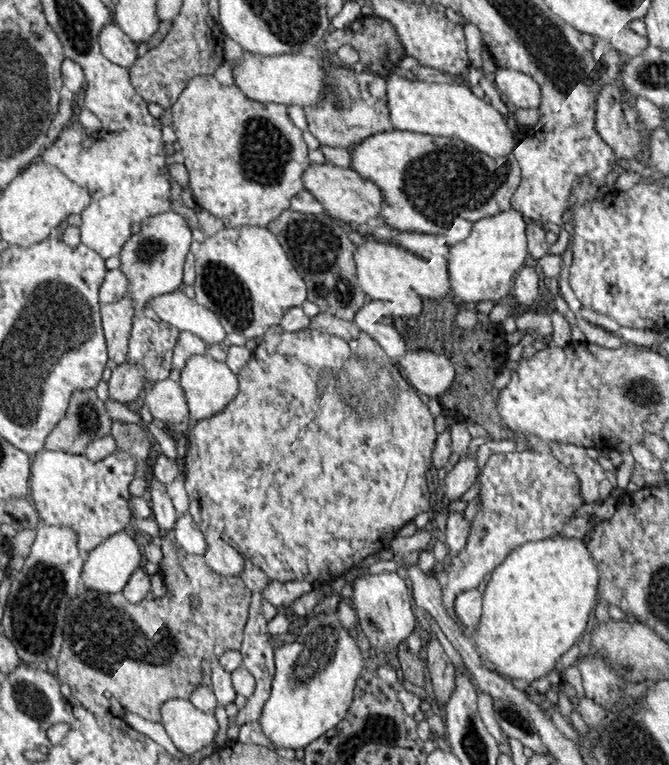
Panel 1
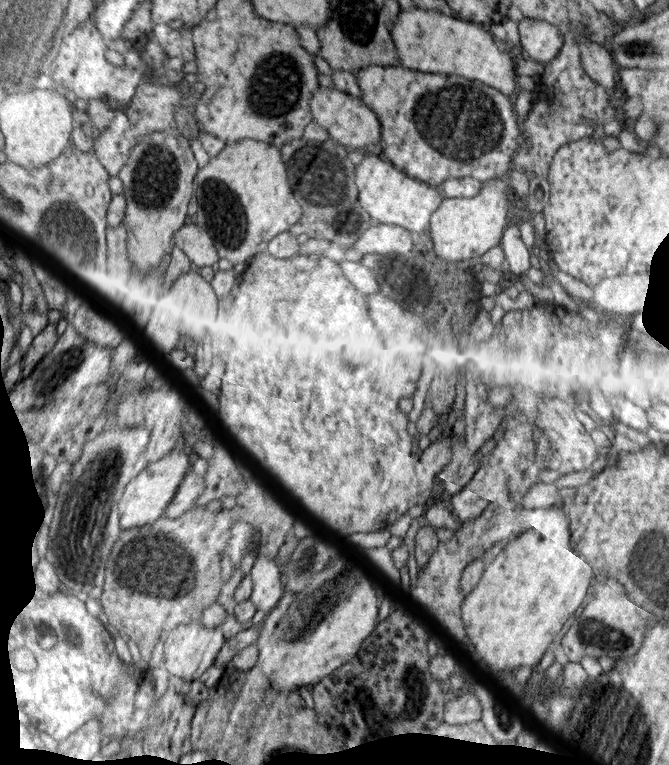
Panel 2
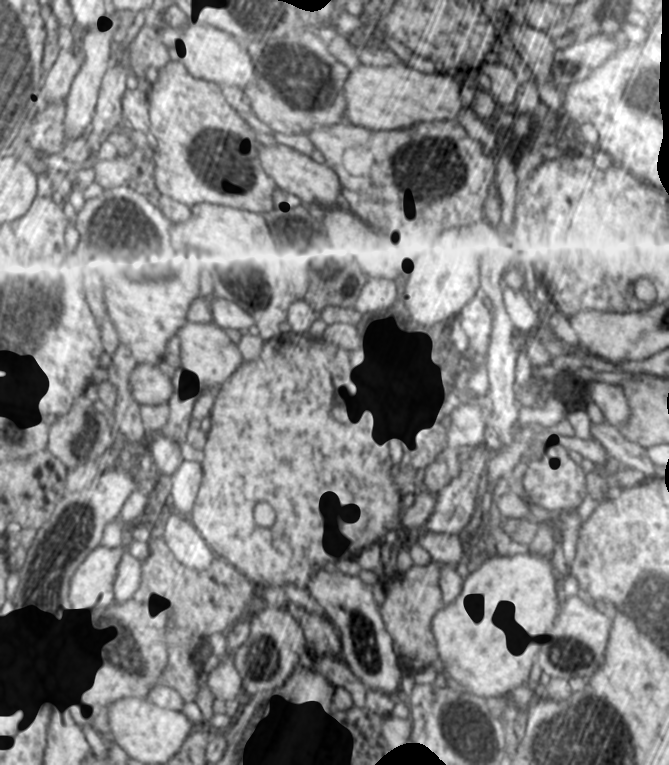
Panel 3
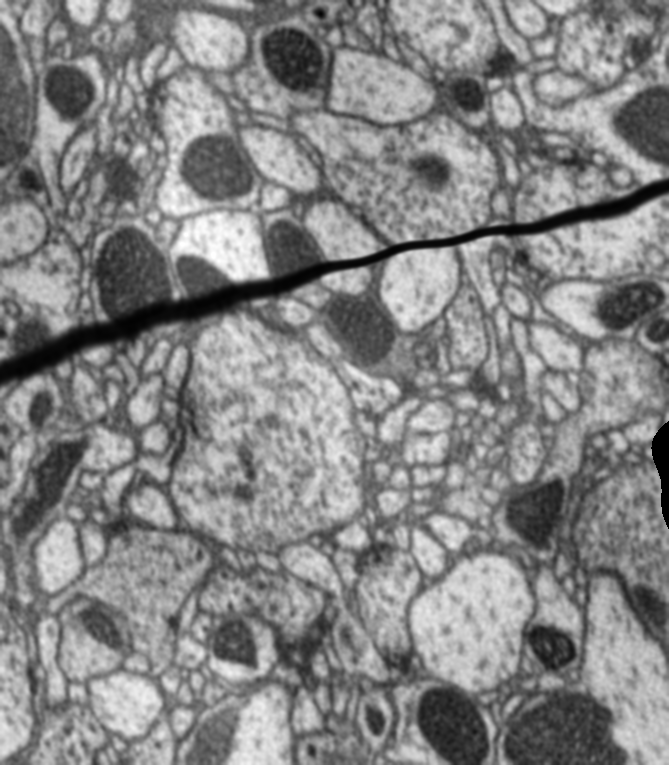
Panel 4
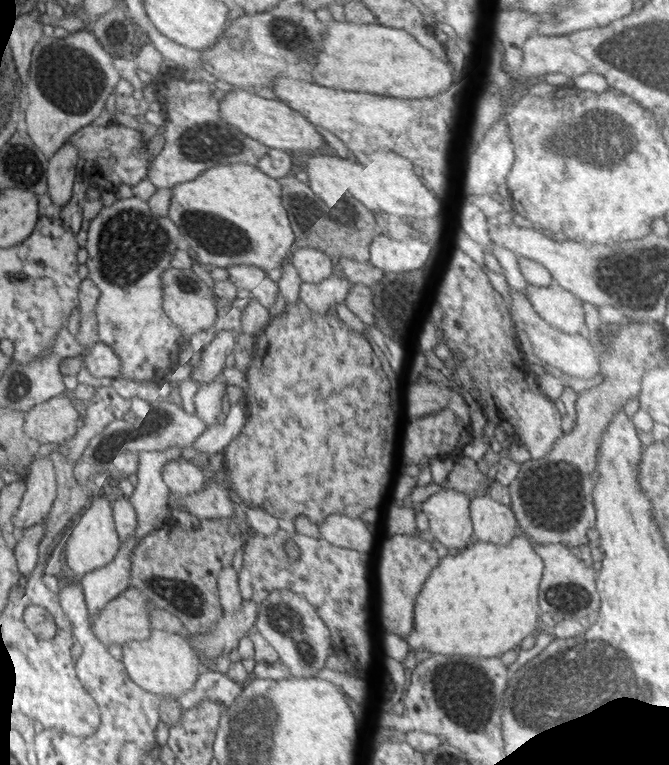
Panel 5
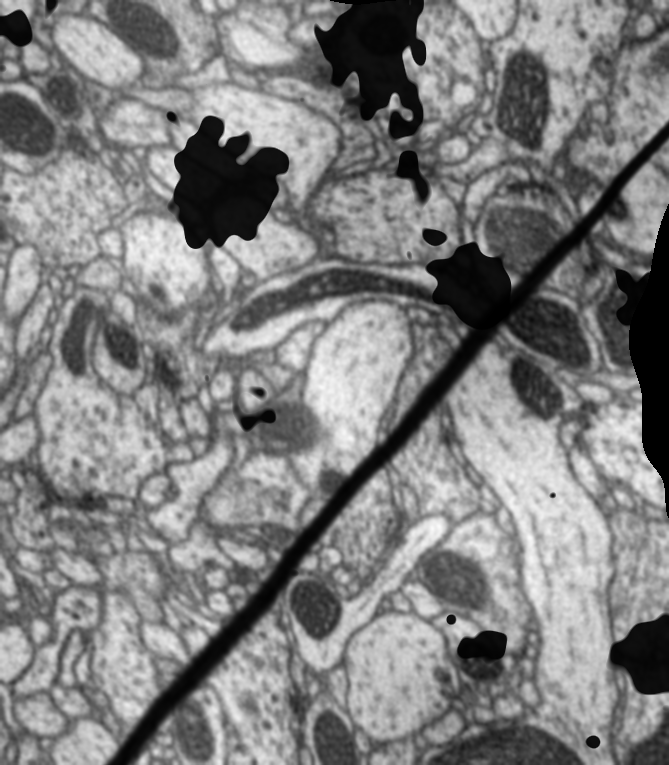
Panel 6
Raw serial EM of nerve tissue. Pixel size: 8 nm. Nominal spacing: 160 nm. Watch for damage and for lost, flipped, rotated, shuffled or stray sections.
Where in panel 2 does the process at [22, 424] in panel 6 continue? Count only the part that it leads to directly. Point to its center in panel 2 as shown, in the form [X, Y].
[162, 334]

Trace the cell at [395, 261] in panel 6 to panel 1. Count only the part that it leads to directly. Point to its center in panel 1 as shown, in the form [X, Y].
[431, 185]

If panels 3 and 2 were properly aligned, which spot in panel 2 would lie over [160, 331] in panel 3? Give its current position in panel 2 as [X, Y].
[145, 273]

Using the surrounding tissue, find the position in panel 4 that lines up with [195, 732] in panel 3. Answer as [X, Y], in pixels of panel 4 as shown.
[183, 711]

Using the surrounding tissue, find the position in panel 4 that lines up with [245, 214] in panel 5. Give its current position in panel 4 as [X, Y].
[227, 262]

